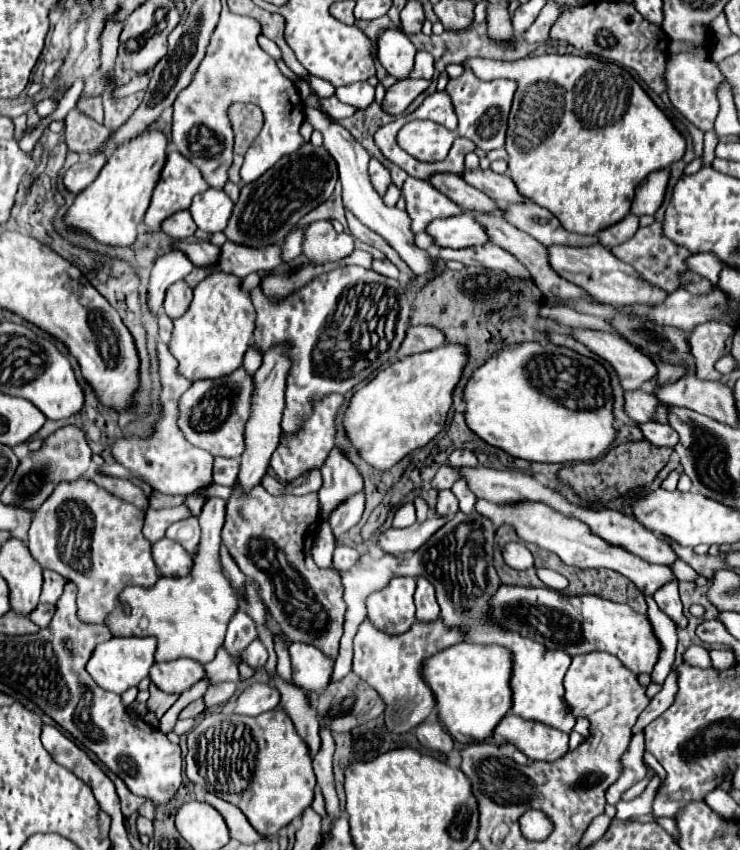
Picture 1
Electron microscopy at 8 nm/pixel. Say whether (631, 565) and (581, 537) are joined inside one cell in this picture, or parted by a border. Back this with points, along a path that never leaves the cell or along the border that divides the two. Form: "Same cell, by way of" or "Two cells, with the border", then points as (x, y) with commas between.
Same cell, by way of (586, 550)

